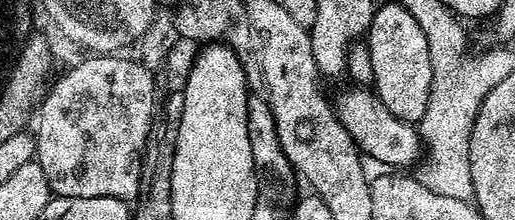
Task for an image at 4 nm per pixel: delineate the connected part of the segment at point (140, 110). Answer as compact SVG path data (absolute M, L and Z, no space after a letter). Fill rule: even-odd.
M123 54L88 55L88 60L73 65L52 88L50 85L46 89L37 108L39 125L33 128L35 160L41 170L45 170L45 176L55 196L112 196L131 202L140 195L141 185L145 180L145 153L149 148L153 121L157 116L156 77L138 59L126 60L125 57Z

